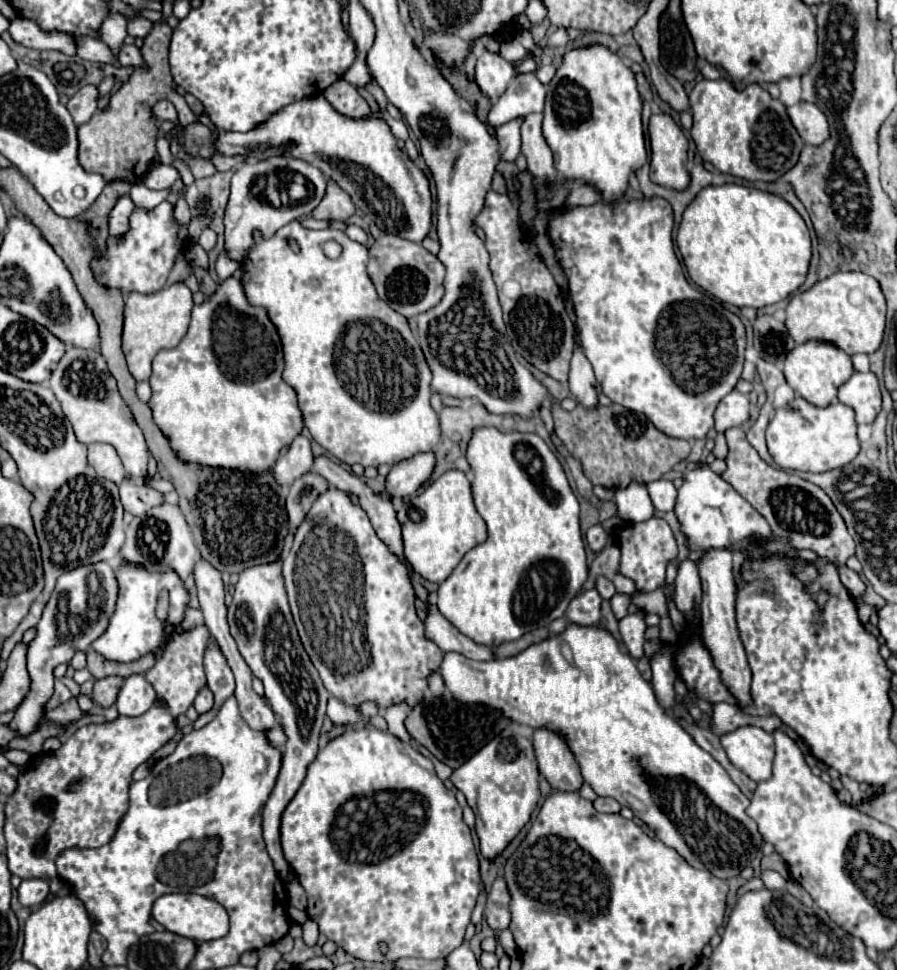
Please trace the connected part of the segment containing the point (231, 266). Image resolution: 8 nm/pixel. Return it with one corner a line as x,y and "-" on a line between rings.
219,255
219,259
217,259
217,275
219,275
221,281
227,279
227,277
231,277
237,267
239,267
239,263
235,263
235,261
225,261
225,257

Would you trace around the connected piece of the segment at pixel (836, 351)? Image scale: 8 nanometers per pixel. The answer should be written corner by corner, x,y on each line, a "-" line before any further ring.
807,341
797,345
785,359
785,379
793,391
813,405
829,405
837,397
837,389
855,373
851,357
833,343

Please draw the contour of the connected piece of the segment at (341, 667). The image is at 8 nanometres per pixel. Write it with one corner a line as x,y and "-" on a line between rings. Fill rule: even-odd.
329,487
325,493
321,493
315,503
311,505
311,511
307,513
305,521
297,527
295,537
293,537
293,545
289,549
289,553
283,557
283,581
285,581
285,589
287,589
287,597
289,597
289,607
295,619
295,625
299,629
299,637
301,643
307,651
307,655
311,657
313,665
317,667
325,687
329,689
329,693
345,703
363,703
363,701
375,701
379,705
379,709
387,709
389,705
407,701
411,707
417,705
417,701
421,701
423,691
427,687
427,677
439,669
441,663
441,649
437,649
437,645
433,645
431,641
425,641
423,637
423,621
417,617
415,613
415,593
413,587
409,585
409,575
407,575
407,567
401,565
401,561
397,561
397,557
393,557
393,553
389,553
389,549
385,549
385,543
377,537
367,513
359,507
353,505
349,499
349,493
337,489
337,487
-
357,603
363,605
363,613
361,613
361,629
357,625

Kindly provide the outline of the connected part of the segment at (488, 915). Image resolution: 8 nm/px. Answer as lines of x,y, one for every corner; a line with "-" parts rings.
497,877
489,895
487,895
487,905
483,911
483,917
487,921
487,925
495,931
503,931
509,927
511,923
511,913
509,913
509,889
503,877

